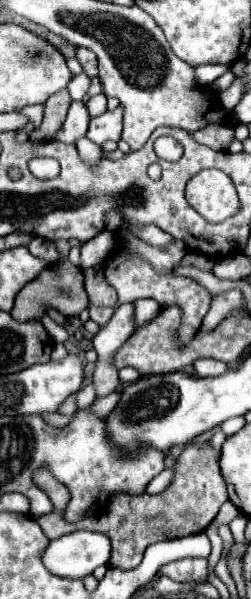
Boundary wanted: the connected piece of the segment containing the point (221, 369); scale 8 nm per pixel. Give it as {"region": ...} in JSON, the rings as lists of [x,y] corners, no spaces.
{"region":[[[211,358],[195,360],[193,368],[195,368],[197,376],[219,376],[219,374],[225,374],[229,370],[227,364],[219,362],[219,360],[211,360]]]}

